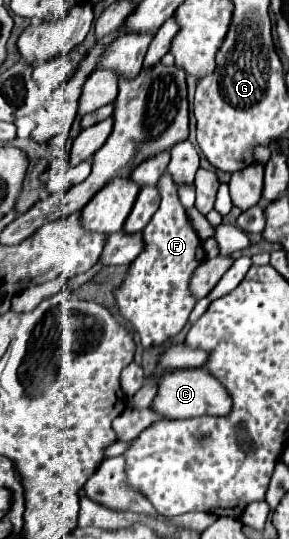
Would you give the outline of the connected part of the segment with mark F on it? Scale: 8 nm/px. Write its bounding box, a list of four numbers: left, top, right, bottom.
[113,173,205,349]

